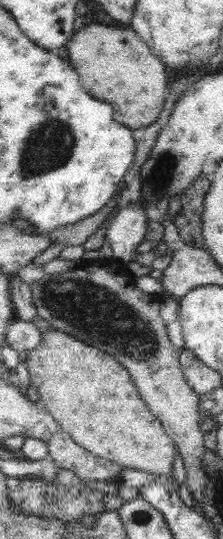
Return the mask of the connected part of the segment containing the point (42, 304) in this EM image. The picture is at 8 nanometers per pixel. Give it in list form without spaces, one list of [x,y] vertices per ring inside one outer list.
[[[79,258],[77,268],[73,271],[45,275],[42,280],[35,282],[30,288],[38,315],[47,319],[51,323],[52,329],[69,334],[73,339],[112,355],[131,374],[139,395],[148,405],[152,414],[162,423],[167,435],[172,439],[176,452],[183,460],[187,477],[183,485],[189,487],[198,509],[200,503],[205,500],[205,485],[207,485],[207,476],[205,476],[205,452],[207,449],[203,441],[204,433],[199,428],[198,401],[200,395],[195,393],[185,381],[178,360],[178,348],[169,341],[165,322],[159,316],[159,303],[153,301],[151,294],[141,292],[135,286],[135,280],[126,271],[126,264],[115,258],[108,260]]]

